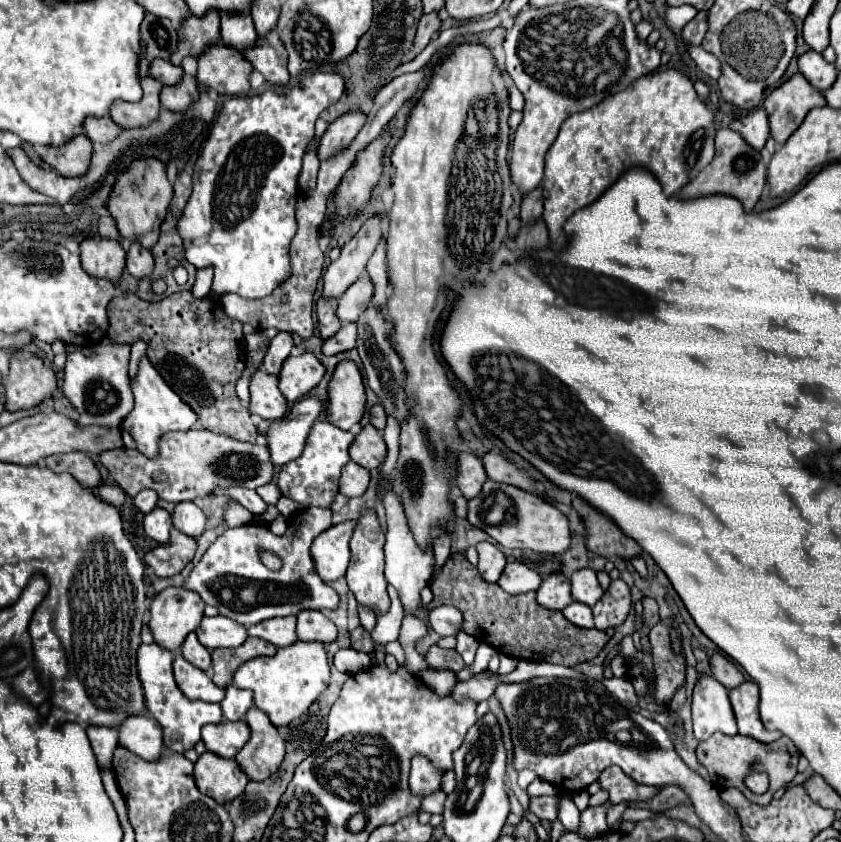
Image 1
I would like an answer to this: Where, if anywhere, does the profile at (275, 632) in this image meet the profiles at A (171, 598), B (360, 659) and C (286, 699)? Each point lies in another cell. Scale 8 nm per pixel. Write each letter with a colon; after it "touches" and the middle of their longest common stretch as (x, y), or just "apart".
A: apart
B: apart
C: touches (288, 646)

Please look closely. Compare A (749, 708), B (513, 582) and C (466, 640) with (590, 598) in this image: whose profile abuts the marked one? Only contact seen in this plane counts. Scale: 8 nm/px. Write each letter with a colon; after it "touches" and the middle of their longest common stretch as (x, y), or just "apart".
A: apart
B: apart
C: apart

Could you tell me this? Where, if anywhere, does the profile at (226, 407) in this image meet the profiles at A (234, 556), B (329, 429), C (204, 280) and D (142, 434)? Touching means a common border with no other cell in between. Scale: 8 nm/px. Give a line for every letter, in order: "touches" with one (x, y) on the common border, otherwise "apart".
A: apart
B: apart
C: touches (197, 296)
D: touches (171, 388)

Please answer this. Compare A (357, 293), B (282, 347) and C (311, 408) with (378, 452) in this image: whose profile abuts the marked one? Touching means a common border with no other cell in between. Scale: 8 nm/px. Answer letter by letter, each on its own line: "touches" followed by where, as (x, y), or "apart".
A: apart
B: apart
C: apart

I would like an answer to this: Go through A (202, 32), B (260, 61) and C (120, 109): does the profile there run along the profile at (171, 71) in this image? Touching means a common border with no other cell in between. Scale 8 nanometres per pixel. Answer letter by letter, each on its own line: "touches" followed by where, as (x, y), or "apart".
A: touches (174, 63)
B: apart
C: touches (156, 79)

